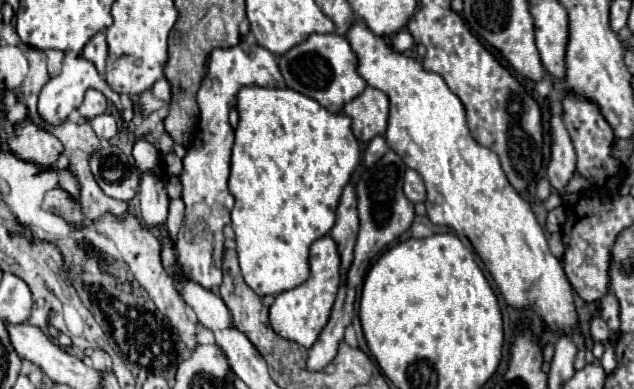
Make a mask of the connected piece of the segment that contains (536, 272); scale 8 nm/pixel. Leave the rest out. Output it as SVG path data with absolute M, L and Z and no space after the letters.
M359 22L351 26L347 36L359 58L359 72L365 82L389 96L391 106L385 140L409 168L421 174L427 188L425 208L429 220L467 236L497 282L505 302L515 310L533 310L545 322L547 330L569 336L577 346L575 370L585 368L585 334L577 330L579 316L573 288L561 260L551 254L547 236L531 206L505 178L497 154L473 140L461 100L447 88L439 74L425 72L417 60L393 52L383 38Z

